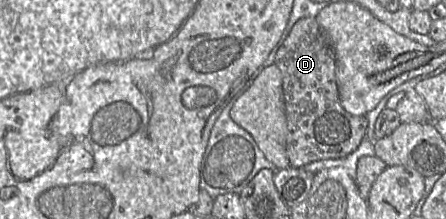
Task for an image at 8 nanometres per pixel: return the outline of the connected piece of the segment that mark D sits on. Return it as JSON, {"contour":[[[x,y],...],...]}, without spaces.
{"contour":[[[303,17],[295,22],[278,47],[273,64],[282,75],[290,166],[303,168],[314,161],[342,159],[352,154],[366,138],[368,120],[350,114],[342,106],[335,57],[315,17]]]}

